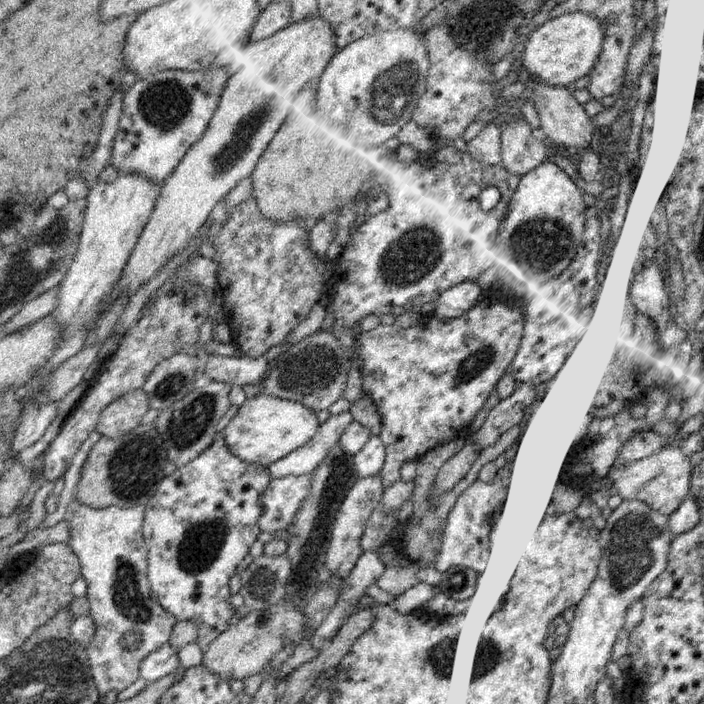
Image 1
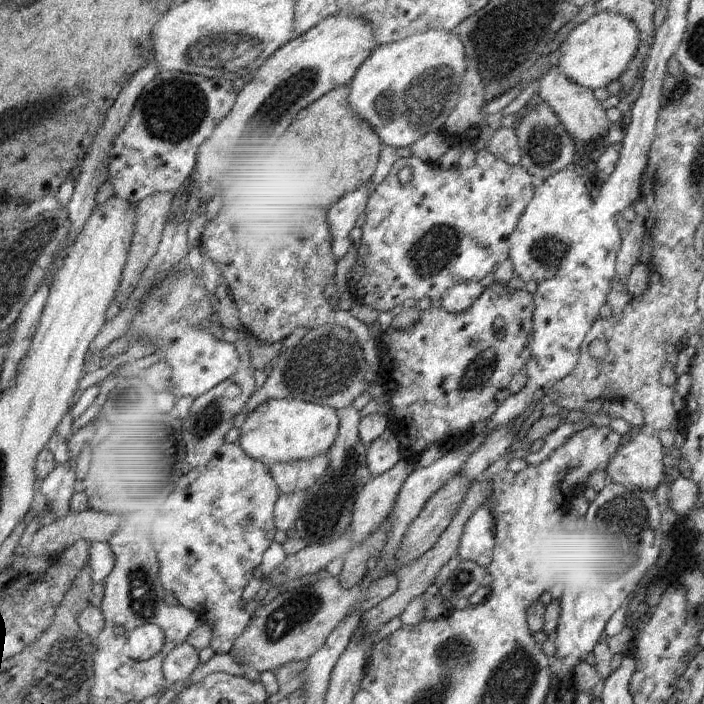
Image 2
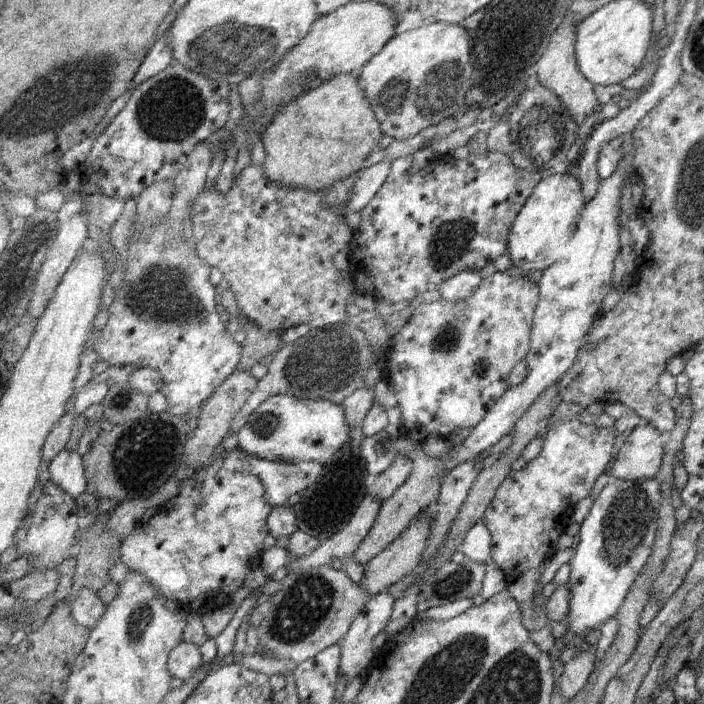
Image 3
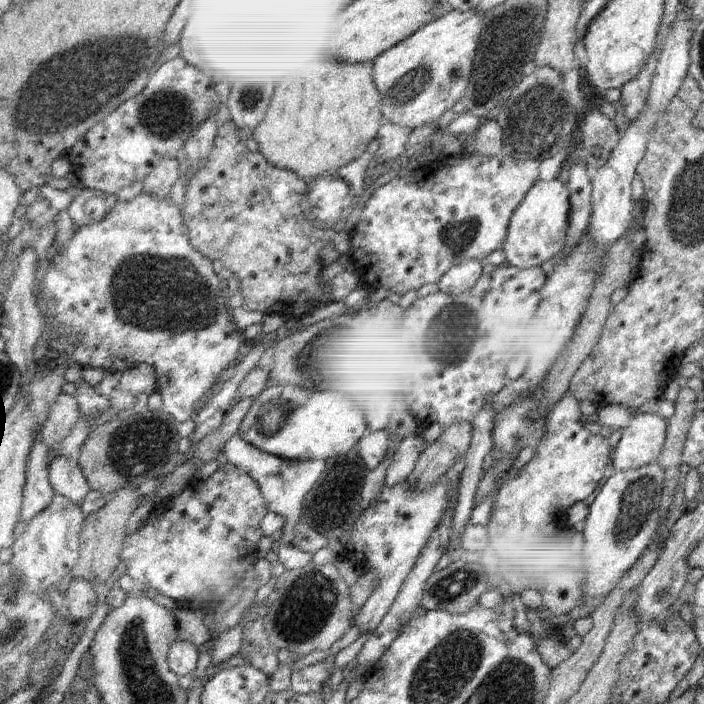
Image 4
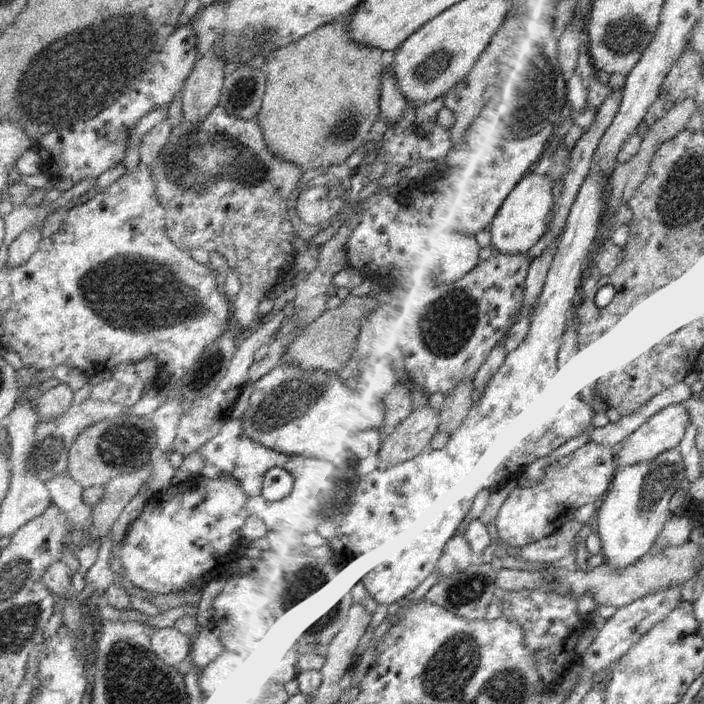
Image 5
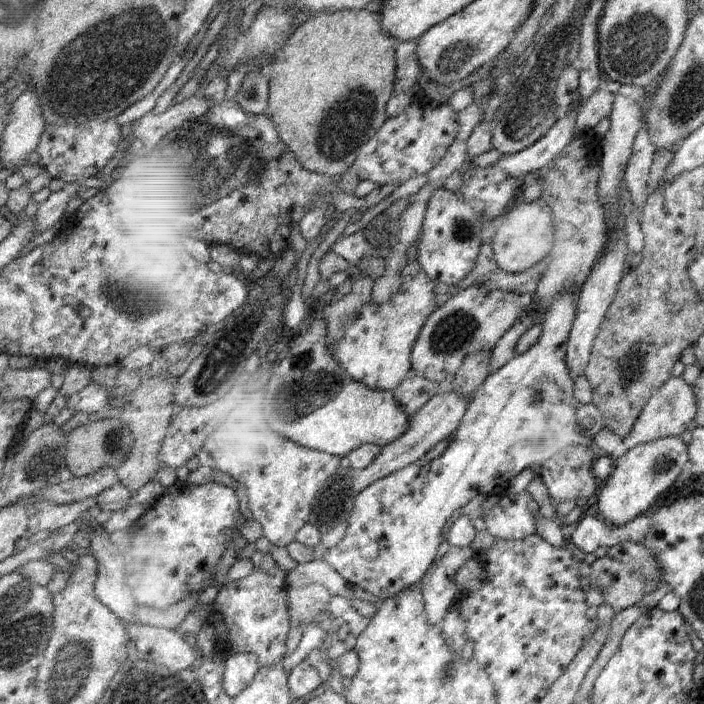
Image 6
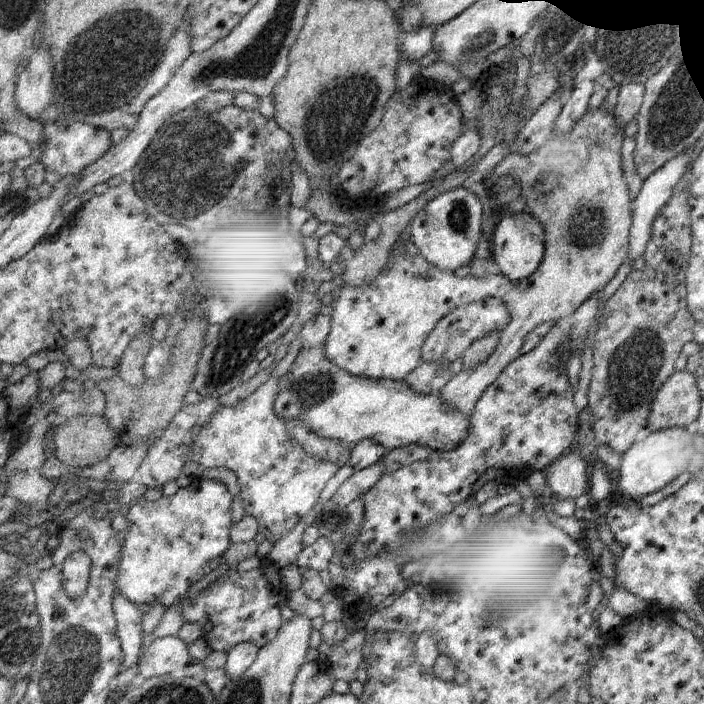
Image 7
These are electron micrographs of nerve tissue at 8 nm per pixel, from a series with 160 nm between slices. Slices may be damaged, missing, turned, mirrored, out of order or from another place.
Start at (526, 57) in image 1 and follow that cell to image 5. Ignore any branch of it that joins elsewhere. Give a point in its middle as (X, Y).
(622, 19)

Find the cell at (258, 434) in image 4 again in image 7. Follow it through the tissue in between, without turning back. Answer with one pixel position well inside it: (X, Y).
(335, 404)

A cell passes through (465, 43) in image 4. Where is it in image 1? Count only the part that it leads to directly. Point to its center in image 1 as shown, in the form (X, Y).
(371, 90)

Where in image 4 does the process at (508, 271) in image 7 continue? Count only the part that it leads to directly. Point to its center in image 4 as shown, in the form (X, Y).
(539, 230)

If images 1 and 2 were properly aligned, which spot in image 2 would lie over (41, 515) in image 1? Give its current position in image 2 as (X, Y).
(58, 518)

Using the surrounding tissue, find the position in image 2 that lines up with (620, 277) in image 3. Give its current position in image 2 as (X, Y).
(620, 277)

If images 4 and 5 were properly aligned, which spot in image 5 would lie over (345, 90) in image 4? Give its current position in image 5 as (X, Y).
(338, 90)

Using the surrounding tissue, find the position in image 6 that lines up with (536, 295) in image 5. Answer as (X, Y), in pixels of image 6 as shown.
(542, 310)

